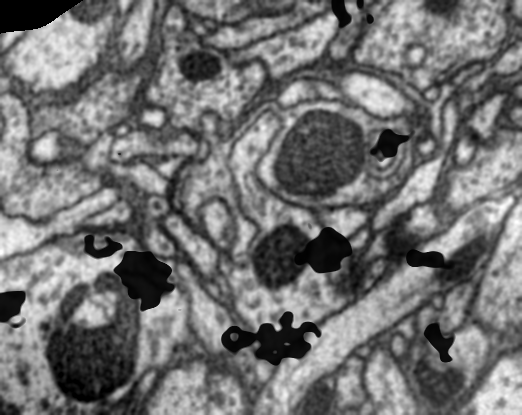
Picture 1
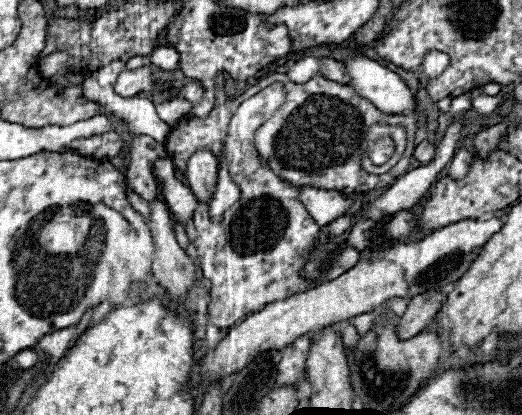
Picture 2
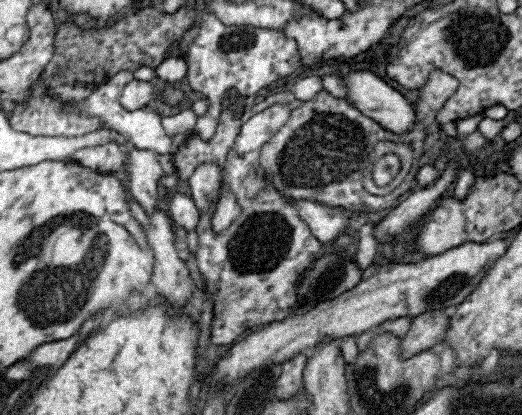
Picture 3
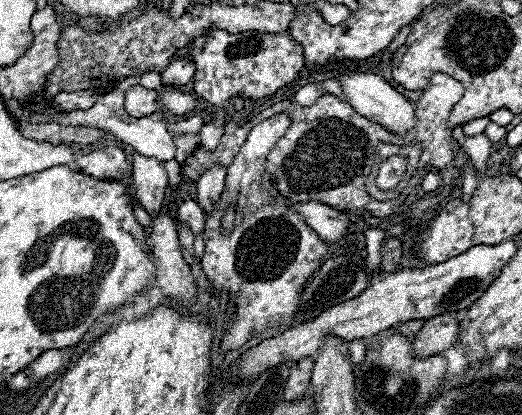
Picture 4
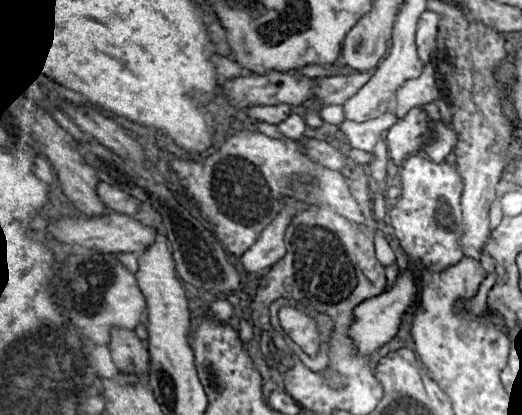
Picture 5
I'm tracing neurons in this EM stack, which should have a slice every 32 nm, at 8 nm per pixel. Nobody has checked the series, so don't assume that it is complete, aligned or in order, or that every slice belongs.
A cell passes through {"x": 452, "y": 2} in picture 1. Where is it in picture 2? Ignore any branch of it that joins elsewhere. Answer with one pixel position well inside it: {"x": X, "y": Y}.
{"x": 492, "y": 36}

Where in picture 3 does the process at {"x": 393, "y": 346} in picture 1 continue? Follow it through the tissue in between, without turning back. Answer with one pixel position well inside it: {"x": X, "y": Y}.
{"x": 349, "y": 345}

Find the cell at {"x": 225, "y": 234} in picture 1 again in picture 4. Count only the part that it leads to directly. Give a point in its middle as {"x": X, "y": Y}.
{"x": 211, "y": 185}

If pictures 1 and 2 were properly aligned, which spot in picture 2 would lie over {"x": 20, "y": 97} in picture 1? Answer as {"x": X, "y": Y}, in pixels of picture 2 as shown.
{"x": 42, "y": 9}

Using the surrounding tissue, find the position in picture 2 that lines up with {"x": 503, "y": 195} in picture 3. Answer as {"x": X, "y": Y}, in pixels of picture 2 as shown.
{"x": 500, "y": 171}

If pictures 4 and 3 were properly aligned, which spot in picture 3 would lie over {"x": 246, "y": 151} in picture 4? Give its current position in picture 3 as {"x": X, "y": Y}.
{"x": 241, "y": 144}

